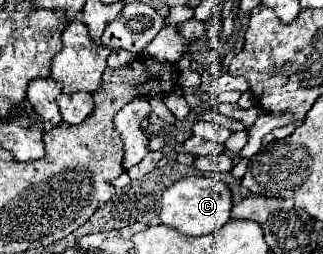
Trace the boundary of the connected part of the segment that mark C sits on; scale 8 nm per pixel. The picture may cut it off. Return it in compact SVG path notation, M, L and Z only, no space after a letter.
M188 176L164 190L160 220L162 224L176 228L184 236L204 236L222 228L230 220L230 210L232 210L232 192L222 180L210 176Z

